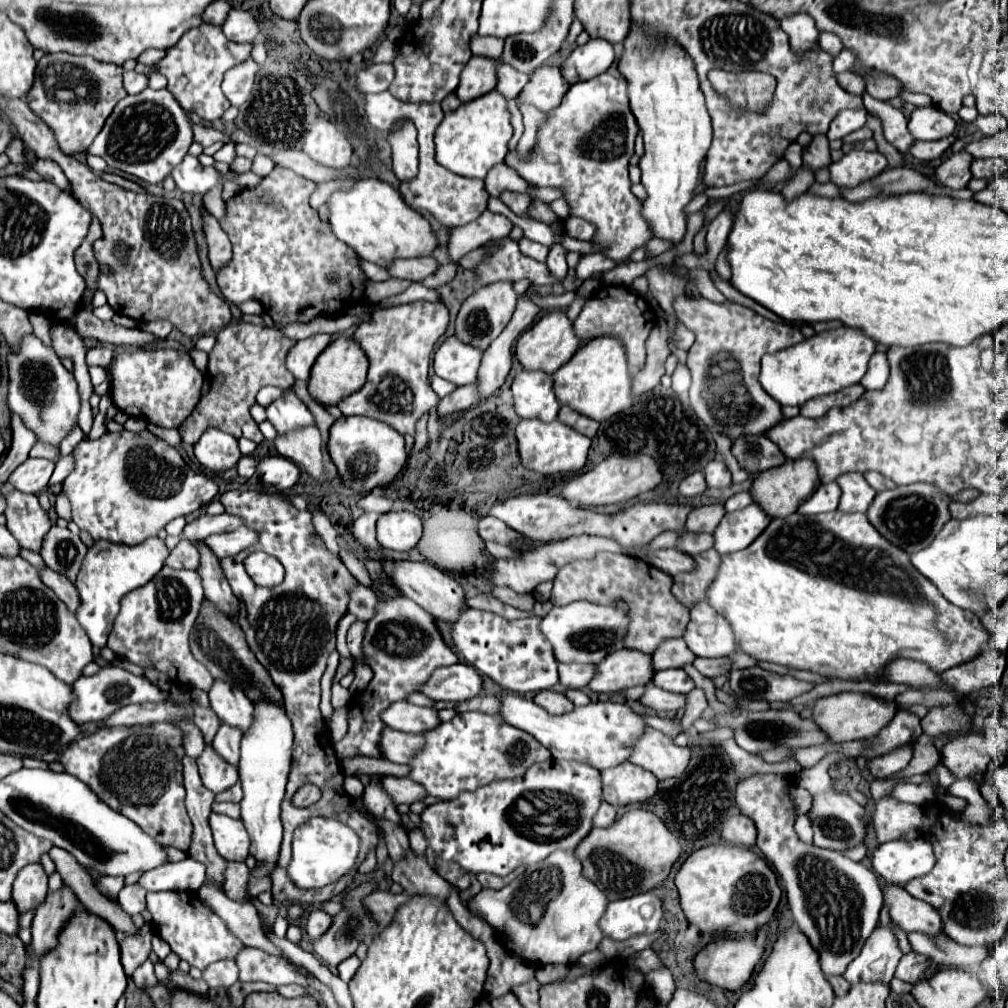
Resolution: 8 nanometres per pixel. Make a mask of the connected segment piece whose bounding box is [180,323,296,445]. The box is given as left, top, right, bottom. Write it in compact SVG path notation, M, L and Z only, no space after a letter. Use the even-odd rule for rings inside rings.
M236 323L226 325L216 335L216 345L208 353L208 377L210 377L210 391L200 399L198 407L190 413L190 417L180 425L180 435L186 445L198 443L202 433L208 427L222 429L224 433L234 435L236 439L246 437L254 443L262 443L264 437L258 429L258 423L250 415L250 407L256 403L256 393L264 385L276 387L292 387L294 377L286 369L286 353L294 347L294 339L284 337L274 327L260 327L252 323Z

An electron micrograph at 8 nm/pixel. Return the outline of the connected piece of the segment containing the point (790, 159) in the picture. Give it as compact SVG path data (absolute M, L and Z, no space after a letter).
M791 143L785 150L784 159L795 169L802 166L803 147L798 143Z

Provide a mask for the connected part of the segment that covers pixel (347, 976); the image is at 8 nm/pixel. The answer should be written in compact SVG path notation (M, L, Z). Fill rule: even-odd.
M350 957L350 959L342 961L342 965L338 965L338 977L344 983L348 983L352 979L352 975L358 971L358 967L360 967L360 959L358 957Z

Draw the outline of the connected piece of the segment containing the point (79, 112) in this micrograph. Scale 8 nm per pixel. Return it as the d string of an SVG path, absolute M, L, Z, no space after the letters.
M50 53L38 61L36 81L26 101L30 109L54 131L60 149L66 155L76 155L86 151L86 147L100 133L114 105L126 95L128 93L122 87L122 67L112 63L100 63L90 57Z

